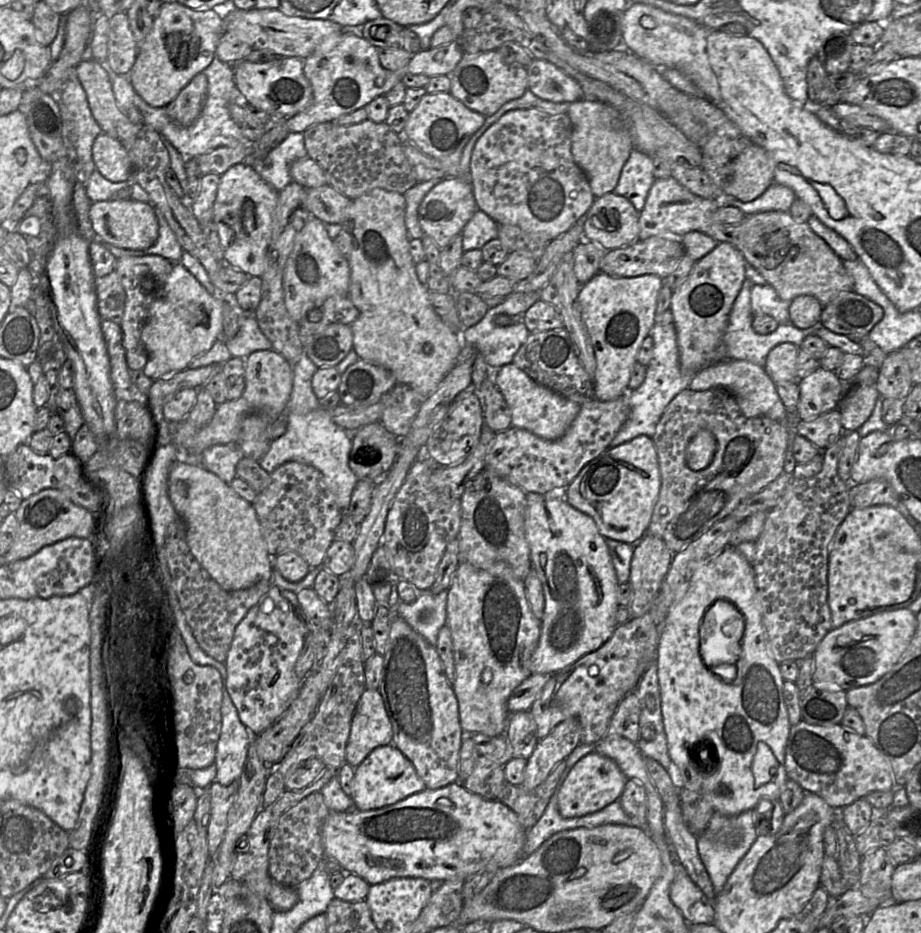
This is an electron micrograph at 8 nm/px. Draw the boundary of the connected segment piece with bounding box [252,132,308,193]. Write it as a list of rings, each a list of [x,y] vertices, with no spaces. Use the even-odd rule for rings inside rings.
[[[290,132],[261,161],[252,162],[252,167],[279,193],[293,180],[290,167],[293,162],[308,157],[303,132]]]

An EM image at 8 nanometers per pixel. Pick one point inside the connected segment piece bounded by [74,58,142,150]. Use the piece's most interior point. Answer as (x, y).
(94, 77)

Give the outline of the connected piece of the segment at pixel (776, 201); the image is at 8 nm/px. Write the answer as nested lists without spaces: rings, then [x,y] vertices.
[[[773,182],[759,197],[752,201],[742,202],[734,198],[722,197],[721,204],[733,205],[747,215],[766,211],[788,212],[795,198],[796,195],[790,187]]]

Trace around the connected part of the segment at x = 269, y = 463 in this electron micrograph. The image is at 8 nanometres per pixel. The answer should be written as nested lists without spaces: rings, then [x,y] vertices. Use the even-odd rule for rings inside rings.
[[[303,351],[298,361],[292,366],[293,389],[282,414],[287,419],[286,432],[271,441],[268,452],[258,463],[269,474],[289,461],[297,461],[314,467],[322,473],[338,506],[345,511],[350,505],[353,490],[359,480],[349,466],[352,440],[343,428],[330,419],[328,411],[321,408],[319,399],[312,390],[312,377],[317,369],[318,367]]]

